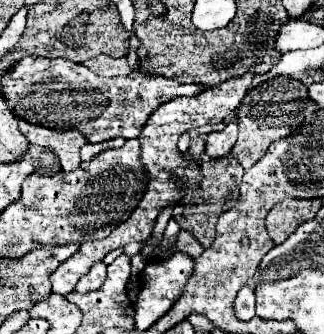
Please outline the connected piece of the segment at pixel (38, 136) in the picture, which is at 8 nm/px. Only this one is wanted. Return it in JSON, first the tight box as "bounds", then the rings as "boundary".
{"bounds":[19,118,87,172],"boundary":[[[19,118],[19,132],[29,140],[29,144],[53,150],[59,156],[63,172],[65,170],[70,172],[75,170],[75,168],[79,168],[79,164],[81,164],[79,148],[87,140],[77,130],[69,130],[69,132],[51,130],[51,128],[45,128],[45,126],[39,126],[39,124],[31,124],[31,122]]]}

